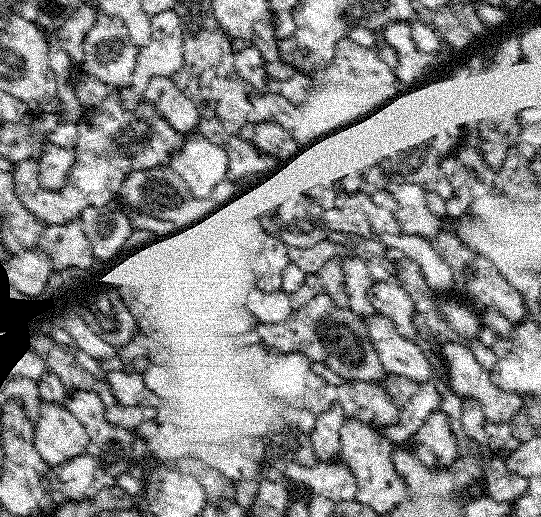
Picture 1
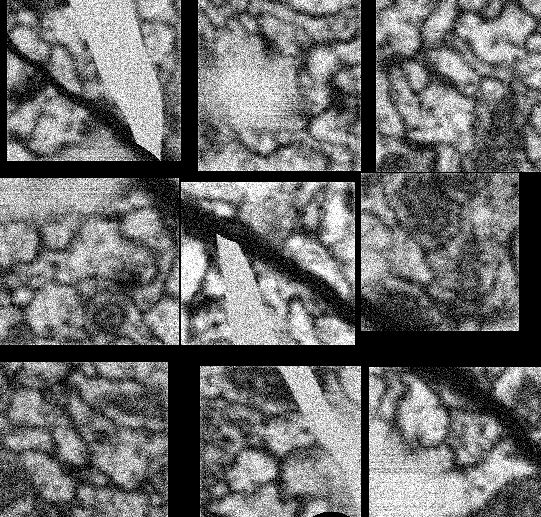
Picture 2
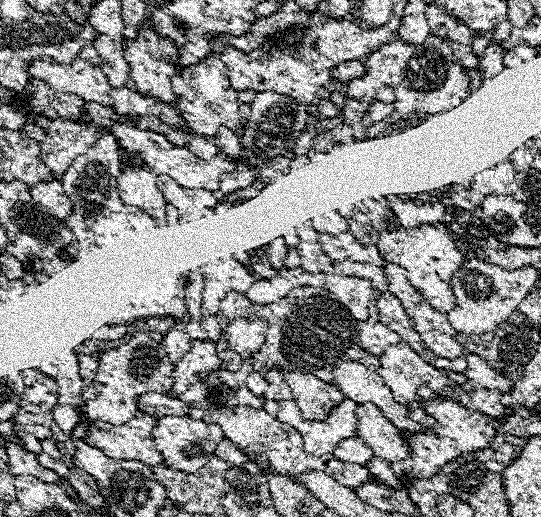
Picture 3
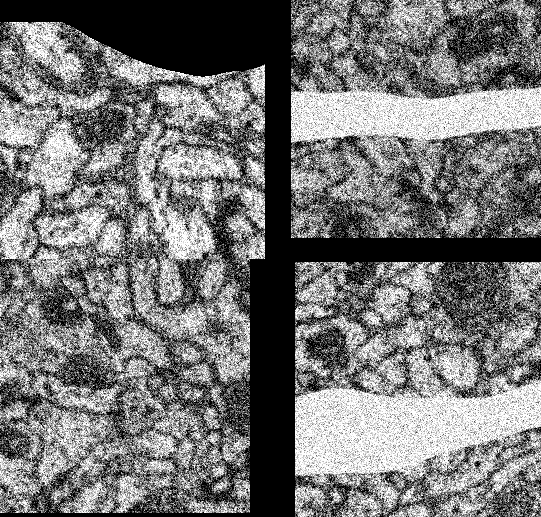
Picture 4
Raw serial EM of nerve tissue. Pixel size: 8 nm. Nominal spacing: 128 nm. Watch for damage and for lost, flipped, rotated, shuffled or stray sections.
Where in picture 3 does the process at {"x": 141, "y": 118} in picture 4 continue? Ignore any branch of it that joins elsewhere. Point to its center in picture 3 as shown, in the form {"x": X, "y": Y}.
{"x": 133, "y": 11}

